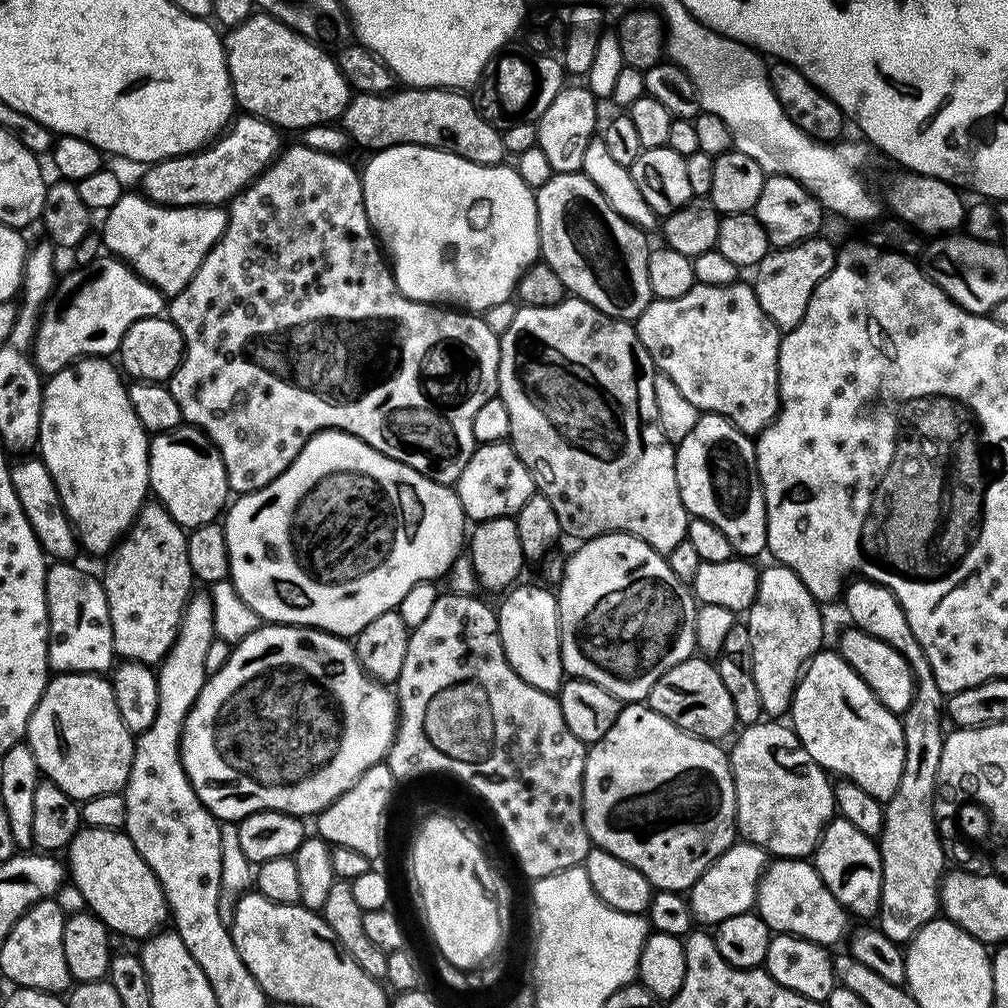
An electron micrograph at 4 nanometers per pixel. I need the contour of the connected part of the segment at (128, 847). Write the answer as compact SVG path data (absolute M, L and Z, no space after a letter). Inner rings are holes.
M81 827L66 849L66 868L76 883L87 911L99 918L113 933L133 936L143 942L169 923L170 909L154 870L142 858L134 842L123 831Z

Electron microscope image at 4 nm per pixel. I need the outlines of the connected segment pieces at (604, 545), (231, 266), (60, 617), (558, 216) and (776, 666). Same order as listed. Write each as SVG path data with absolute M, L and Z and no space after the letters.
M608 532L605 536L583 541L577 548L580 549L569 558L558 587L560 657L565 673L596 684L611 693L613 701L647 701L660 673L697 651L698 601L689 585L673 574L667 559L629 532Z
M287 148L243 192L232 197L226 208L228 224L220 240L208 251L188 286L171 297L166 316L182 334L184 358L166 387L174 394L181 417L191 427L199 428L220 451L226 466L228 486L233 493L253 492L274 482L274 478L278 478L278 474L282 474L290 462L294 462L309 438L325 430L348 432L374 450L410 466L410 470L418 470L434 482L455 485L478 446L474 438L474 414L478 414L478 409L486 406L486 402L498 392L500 336L492 333L491 326L480 320L484 318L479 315L423 304L420 300L411 300L402 295L378 237L368 221L361 173L357 169L355 172L346 161L328 152L319 152L316 148Z
M56 562L48 570L48 667L56 674L104 674L113 667L112 660L114 661L110 610L104 585L97 577L95 580L94 577L87 576L82 569L75 568L74 565L72 562Z
M583 171L553 174L550 182L546 182L546 186L535 189L534 195L536 197L536 217L540 227L540 256L543 263L551 266L554 274L558 274L558 278L562 278L565 289L573 297L585 300L590 306L606 313L607 316L613 316L615 320L627 320L629 322L637 320L646 310L646 306L651 304L654 299L650 290L650 274L646 274L646 262L650 251L650 243L648 244L647 238L644 237L647 235L637 225L631 224L626 218L622 218L622 214L618 214L618 210L614 210L614 206L610 206L610 202L606 202L606 198L598 190L598 186L594 186L594 182L590 182L590 178L585 176Z
M773 563L771 567L759 573L756 601L748 609L746 619L748 619L748 644L752 647L750 671L754 678L754 686L758 686L758 698L762 698L762 706L769 717L780 718L783 717L780 716L783 712L785 715L792 707L792 696L796 693L796 683L800 680L802 666L807 665L808 661L821 651L824 620L820 617L821 605L812 589L807 588L802 582L799 574L784 564Z

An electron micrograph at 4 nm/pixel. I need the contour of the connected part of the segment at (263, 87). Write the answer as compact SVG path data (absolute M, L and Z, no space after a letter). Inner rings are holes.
M251 14L223 37L224 58L228 61L228 76L232 80L232 94L245 113L276 125L277 129L312 128L343 117L350 99L350 85L331 55L327 56L319 43L302 36L280 20L267 14Z

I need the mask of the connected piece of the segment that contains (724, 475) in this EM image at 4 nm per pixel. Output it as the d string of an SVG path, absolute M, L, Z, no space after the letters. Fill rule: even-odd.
M700 415L694 430L675 445L678 490L689 517L713 524L730 538L733 553L756 558L768 546L768 507L756 471L753 437L738 430L724 416Z

